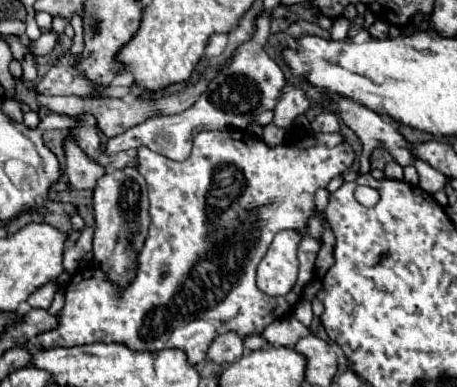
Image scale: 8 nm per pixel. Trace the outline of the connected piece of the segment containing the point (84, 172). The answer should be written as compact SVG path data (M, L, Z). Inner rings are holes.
M68 133L62 141L64 157L66 157L66 175L68 175L68 191L92 189L96 181L104 175L104 167L96 161L88 159L88 155L76 145L76 139Z

